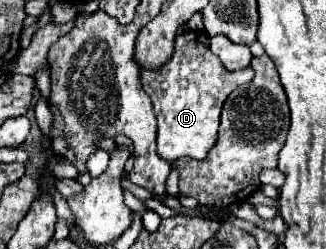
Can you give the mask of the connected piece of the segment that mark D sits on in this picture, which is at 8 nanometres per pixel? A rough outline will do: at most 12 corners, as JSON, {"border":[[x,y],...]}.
{"border":[[204,31],[142,71],[158,155],[204,159],[226,97],[252,67],[226,71]]}

